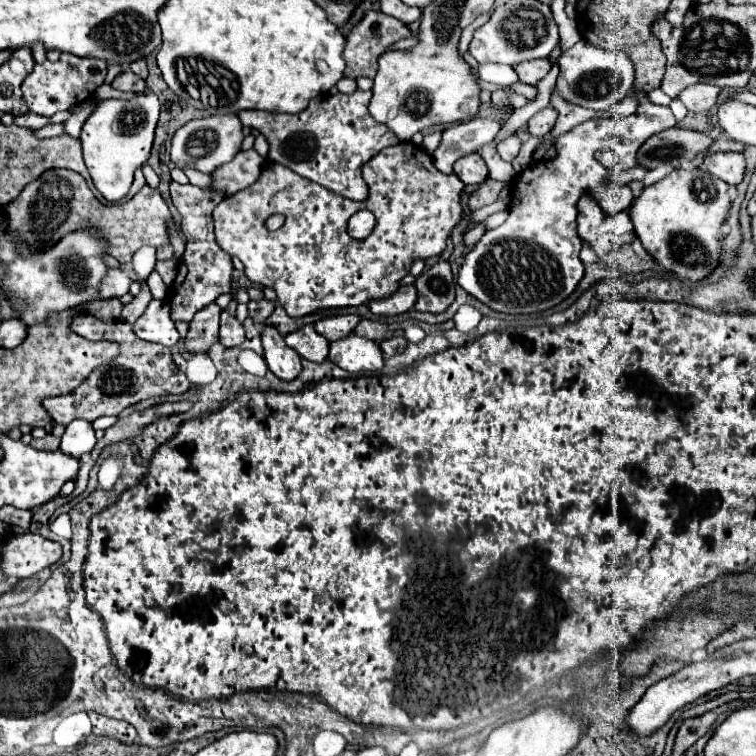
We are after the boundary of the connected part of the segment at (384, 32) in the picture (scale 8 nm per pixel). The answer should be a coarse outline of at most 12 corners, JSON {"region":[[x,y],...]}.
{"region":[[369,11],[347,35],[347,77],[375,77],[379,55],[411,37],[399,19]]}

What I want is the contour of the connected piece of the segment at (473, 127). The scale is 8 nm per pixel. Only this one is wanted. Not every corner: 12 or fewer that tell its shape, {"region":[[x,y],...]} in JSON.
{"region":[[469,119],[443,131],[433,153],[441,173],[493,141],[495,119]]}

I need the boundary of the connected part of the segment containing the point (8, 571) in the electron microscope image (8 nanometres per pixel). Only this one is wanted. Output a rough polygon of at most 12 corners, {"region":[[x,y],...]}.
{"region":[[37,533],[9,535],[1,567],[21,581],[61,559],[59,543]]}

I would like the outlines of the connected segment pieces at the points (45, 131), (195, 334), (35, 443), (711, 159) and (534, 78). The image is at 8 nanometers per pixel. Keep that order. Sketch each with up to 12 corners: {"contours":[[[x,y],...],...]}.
{"contours":[[[45,125],[33,131],[39,139],[57,137],[63,131],[63,125]],[[211,303],[193,317],[185,345],[207,353],[217,341],[221,311]],[[55,435],[33,439],[33,449],[55,451],[59,449],[59,439]],[[713,153],[705,167],[729,185],[745,177],[741,153]],[[533,59],[513,67],[521,83],[537,85],[551,65]]]}

